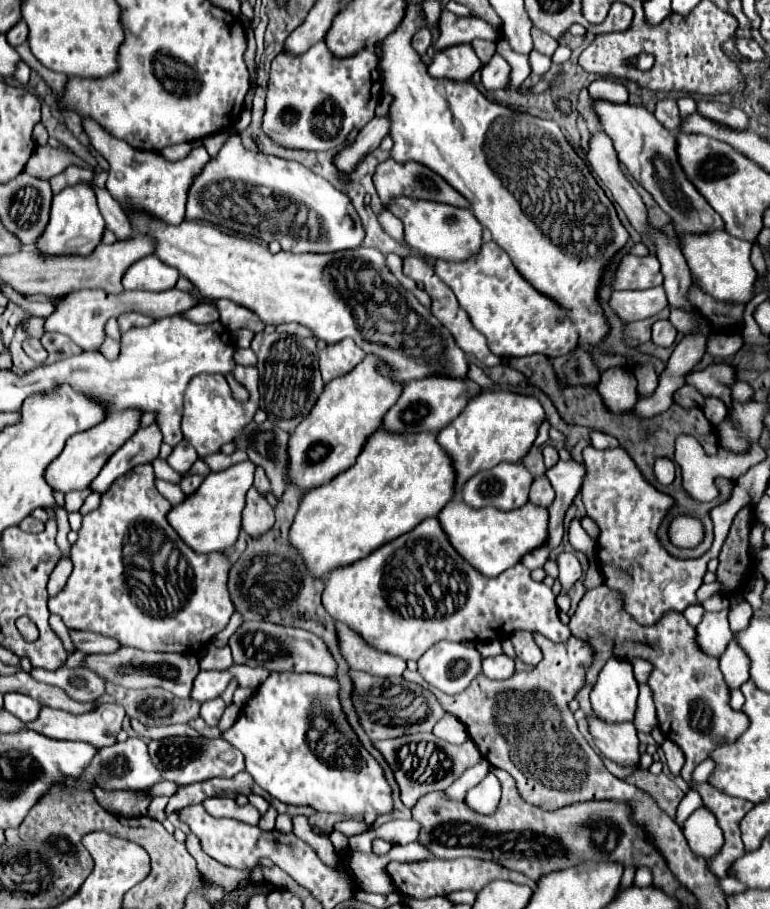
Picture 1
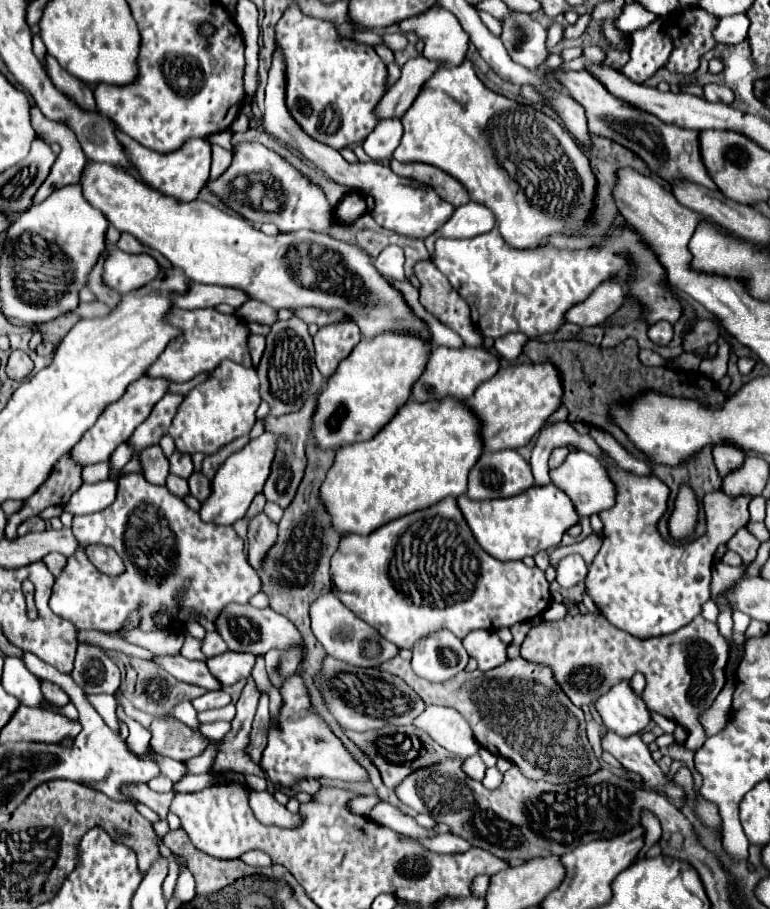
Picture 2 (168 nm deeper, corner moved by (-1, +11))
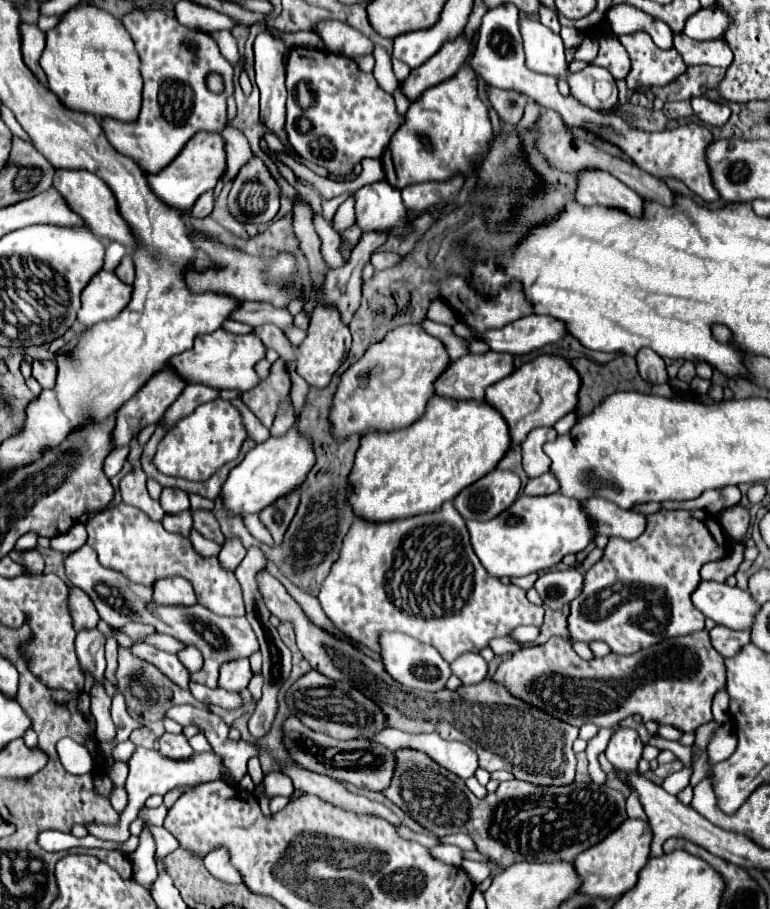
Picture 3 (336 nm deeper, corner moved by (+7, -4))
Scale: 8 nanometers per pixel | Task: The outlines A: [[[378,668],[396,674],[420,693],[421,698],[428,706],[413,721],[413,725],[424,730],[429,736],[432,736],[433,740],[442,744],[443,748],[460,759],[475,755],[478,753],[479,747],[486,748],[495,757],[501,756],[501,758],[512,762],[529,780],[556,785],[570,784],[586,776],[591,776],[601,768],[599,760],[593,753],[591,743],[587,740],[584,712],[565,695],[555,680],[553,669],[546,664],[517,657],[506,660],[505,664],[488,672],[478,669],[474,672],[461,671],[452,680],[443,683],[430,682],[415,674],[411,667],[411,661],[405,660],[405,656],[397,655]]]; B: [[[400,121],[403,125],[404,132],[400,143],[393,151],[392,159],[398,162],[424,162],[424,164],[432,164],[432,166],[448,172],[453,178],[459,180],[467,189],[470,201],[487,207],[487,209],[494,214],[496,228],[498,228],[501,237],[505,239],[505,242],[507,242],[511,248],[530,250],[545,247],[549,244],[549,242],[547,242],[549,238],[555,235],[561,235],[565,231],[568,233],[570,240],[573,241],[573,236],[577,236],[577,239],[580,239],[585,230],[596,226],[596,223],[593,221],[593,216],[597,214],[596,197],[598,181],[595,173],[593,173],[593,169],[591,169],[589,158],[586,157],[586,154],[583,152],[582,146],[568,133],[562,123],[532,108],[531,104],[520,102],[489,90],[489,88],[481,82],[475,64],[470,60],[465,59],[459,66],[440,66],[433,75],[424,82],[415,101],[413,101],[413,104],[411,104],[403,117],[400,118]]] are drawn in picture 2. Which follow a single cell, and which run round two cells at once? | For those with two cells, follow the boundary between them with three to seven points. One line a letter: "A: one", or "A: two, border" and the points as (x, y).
A: two, border (428, 705), (444, 704), (454, 707), (467, 722), (480, 746)
B: one

